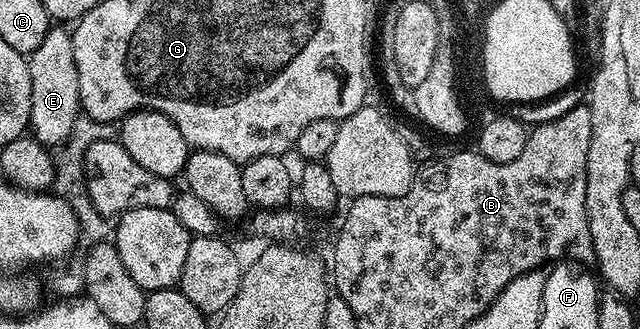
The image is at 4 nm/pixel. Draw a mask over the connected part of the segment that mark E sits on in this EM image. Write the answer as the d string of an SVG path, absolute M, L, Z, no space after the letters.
M65 26L50 27L47 38L39 42L35 51L28 53L27 59L31 74L31 134L40 144L60 146L68 140L77 117L82 115L79 70L75 70L75 50L70 29Z

